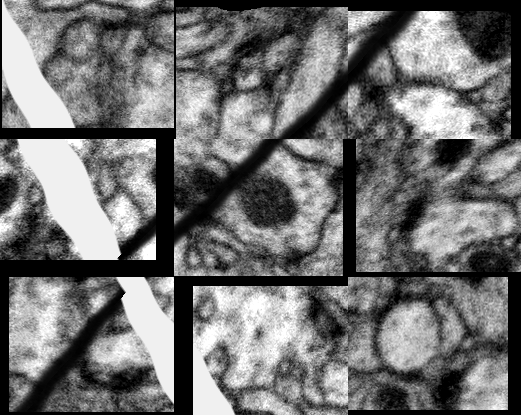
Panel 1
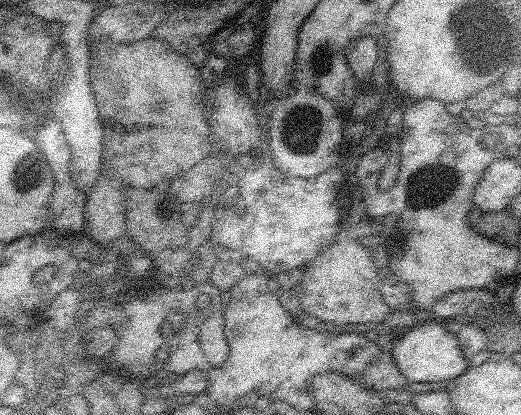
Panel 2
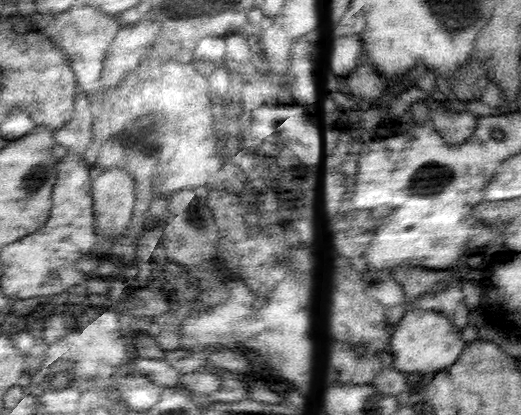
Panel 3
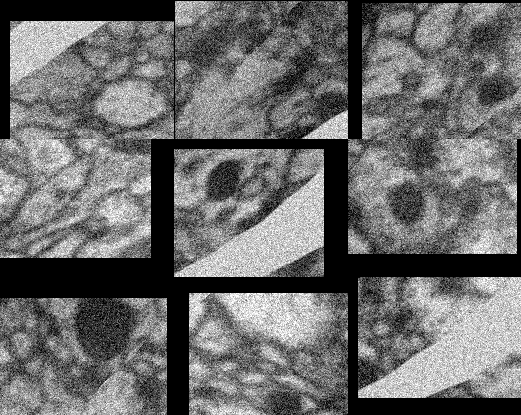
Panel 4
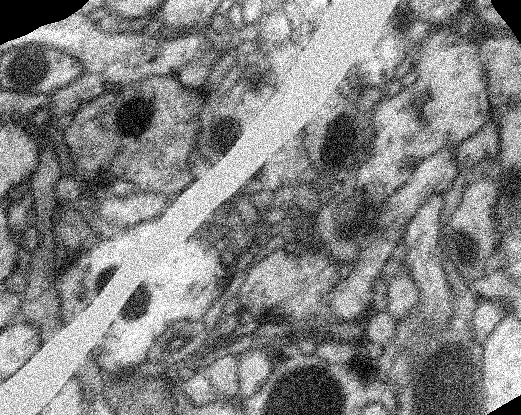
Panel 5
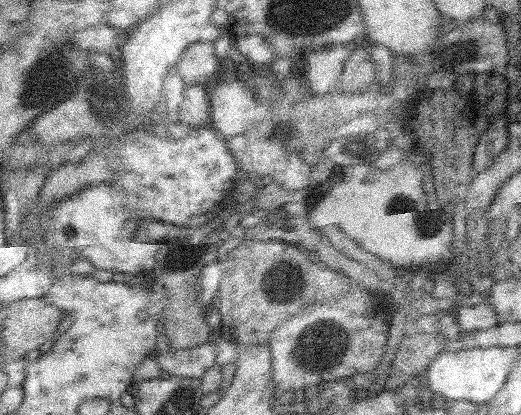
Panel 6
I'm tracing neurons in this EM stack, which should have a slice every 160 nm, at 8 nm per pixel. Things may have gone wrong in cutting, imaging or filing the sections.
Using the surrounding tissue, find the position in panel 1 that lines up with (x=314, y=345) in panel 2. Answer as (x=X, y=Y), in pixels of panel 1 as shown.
(x=333, y=344)

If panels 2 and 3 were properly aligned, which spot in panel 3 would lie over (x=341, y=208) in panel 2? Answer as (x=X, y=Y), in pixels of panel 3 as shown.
(x=342, y=191)

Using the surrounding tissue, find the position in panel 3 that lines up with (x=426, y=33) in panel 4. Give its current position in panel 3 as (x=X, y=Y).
(x=107, y=185)

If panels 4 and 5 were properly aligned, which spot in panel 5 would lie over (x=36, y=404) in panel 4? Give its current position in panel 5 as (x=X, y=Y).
(x=341, y=297)

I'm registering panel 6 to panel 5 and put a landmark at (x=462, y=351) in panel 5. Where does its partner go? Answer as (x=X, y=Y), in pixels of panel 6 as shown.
(x=153, y=0)

